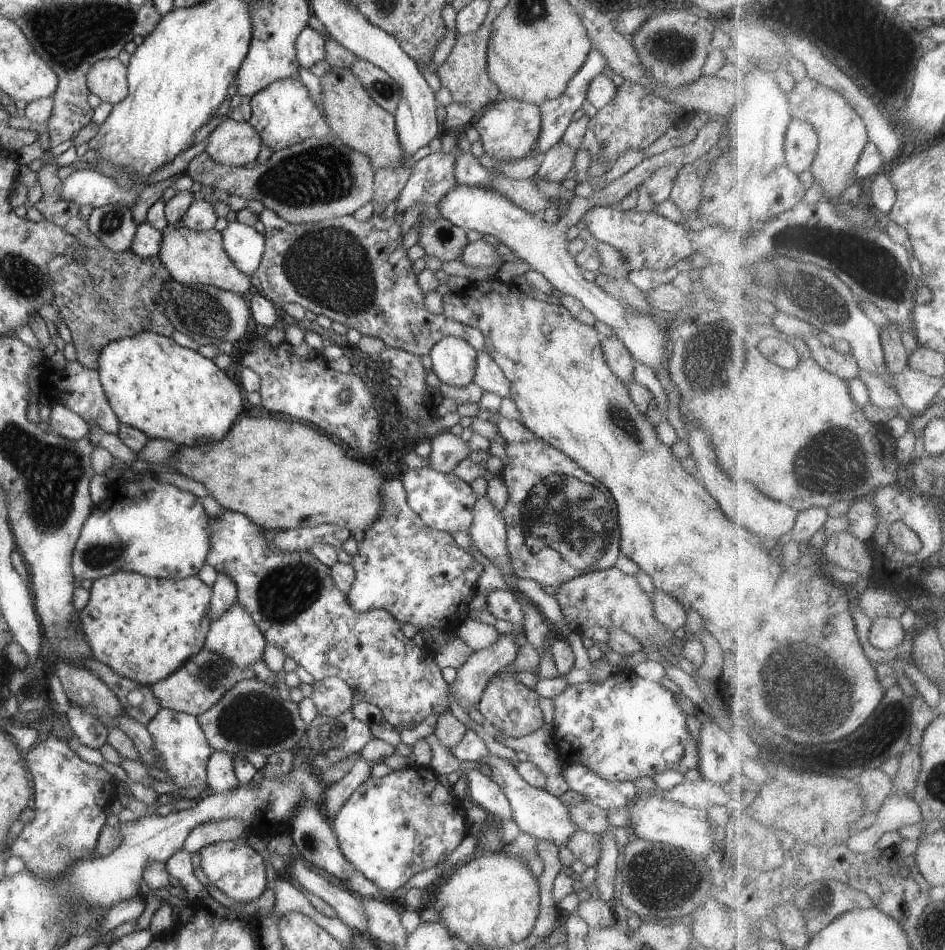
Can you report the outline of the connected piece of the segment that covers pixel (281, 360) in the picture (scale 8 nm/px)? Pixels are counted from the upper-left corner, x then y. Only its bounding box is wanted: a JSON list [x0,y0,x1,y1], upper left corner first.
[240,338,382,456]

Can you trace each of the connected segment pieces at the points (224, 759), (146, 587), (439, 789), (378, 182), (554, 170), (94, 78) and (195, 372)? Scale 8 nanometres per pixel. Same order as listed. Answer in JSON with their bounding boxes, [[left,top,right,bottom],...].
[[206,751,238,794],[79,571,211,687],[331,766,467,895],[374,167,412,207],[537,140,576,182],[87,58,128,105],[99,331,244,452]]

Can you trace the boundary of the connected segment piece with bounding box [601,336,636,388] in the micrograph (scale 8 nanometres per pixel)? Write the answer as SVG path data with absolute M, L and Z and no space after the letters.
M616 336L601 338L601 348L610 370L616 378L622 380L622 384L629 388L634 382L634 369L636 362L624 343Z

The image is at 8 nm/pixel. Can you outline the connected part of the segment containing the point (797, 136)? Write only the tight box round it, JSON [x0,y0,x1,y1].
[786,120,820,174]

